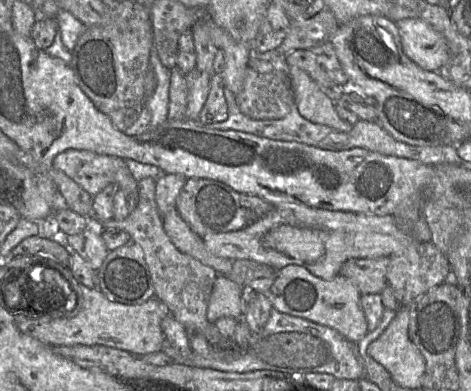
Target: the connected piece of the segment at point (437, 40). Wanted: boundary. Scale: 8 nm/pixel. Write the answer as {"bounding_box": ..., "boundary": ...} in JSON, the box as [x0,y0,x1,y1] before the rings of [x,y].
{"bounding_box":[396,19,449,72],"boundary":[[[420,19],[396,22],[405,55],[423,70],[438,72],[449,60],[445,38]]]}

